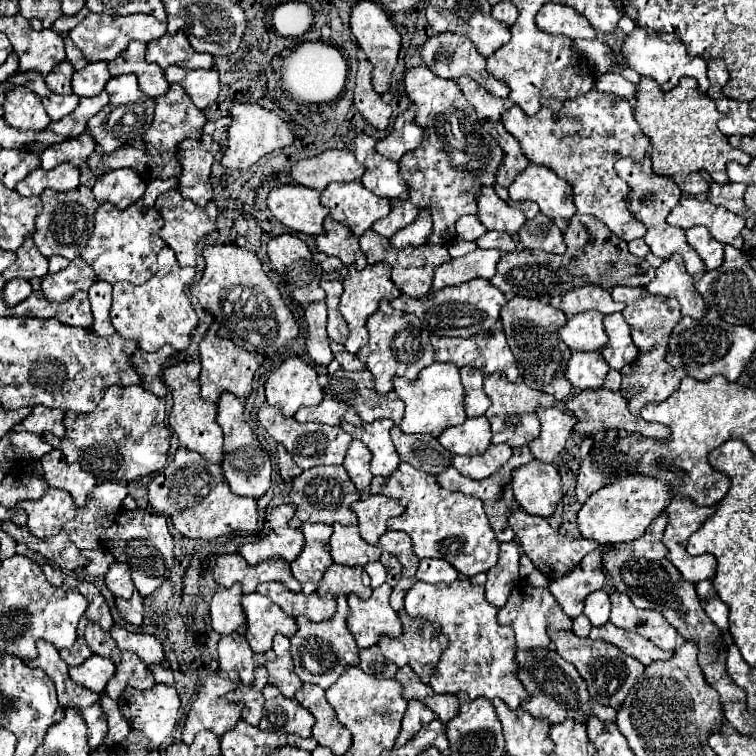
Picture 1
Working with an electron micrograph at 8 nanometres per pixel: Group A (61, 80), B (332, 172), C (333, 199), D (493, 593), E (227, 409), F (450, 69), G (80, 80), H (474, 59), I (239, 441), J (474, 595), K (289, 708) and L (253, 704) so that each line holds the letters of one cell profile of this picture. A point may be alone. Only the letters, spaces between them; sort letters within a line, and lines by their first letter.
A
B
C
D
E I
F H
G
J
K
L

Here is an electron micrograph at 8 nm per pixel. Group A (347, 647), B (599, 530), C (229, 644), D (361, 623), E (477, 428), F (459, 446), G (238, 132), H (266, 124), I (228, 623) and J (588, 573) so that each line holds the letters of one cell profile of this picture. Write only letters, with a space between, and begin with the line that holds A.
A
B
C
D
E F
G H
I
J

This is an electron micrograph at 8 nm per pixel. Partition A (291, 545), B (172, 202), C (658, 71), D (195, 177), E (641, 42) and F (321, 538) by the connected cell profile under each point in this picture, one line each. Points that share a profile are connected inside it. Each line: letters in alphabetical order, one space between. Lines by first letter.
A
B
C E
D
F

